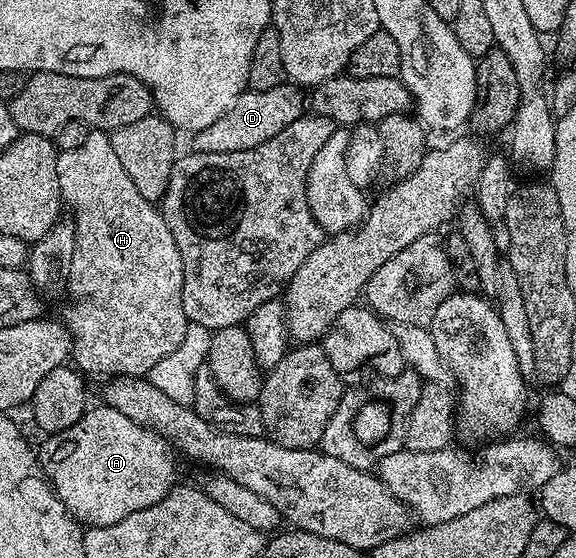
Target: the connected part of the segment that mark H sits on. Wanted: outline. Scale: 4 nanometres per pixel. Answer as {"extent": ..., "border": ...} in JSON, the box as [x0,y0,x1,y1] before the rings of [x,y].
{"extent":[56,131,190,379],"border":[[[89,131],[82,147],[74,147],[74,151],[65,153],[57,152],[56,166],[58,167],[58,187],[63,204],[72,208],[70,218],[76,225],[76,242],[74,243],[74,263],[70,263],[70,275],[68,276],[67,292],[76,296],[76,302],[62,314],[62,320],[72,335],[71,360],[75,368],[81,374],[97,373],[103,379],[113,377],[142,377],[158,363],[158,359],[166,359],[178,343],[182,343],[182,335],[186,335],[186,327],[190,324],[188,316],[182,311],[182,283],[184,282],[184,268],[182,267],[182,255],[178,255],[178,247],[174,243],[174,235],[170,235],[170,227],[164,221],[163,212],[153,202],[142,199],[138,187],[134,187],[130,175],[126,175],[126,167],[118,160],[114,151],[114,143],[111,136],[104,131]]]}

